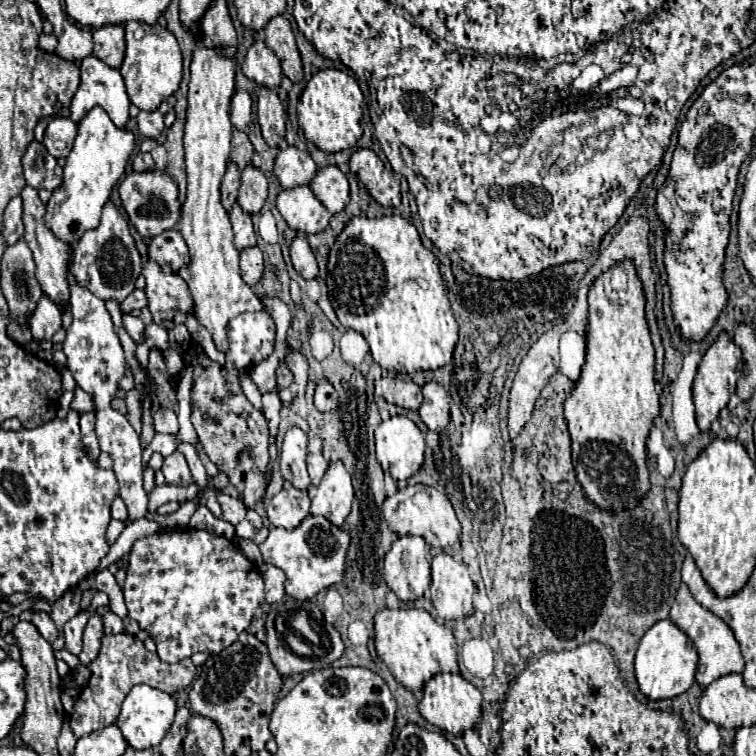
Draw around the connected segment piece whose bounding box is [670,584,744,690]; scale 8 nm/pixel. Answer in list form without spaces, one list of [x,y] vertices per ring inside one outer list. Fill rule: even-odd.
[[[682,584],[678,594],[676,594],[676,600],[672,604],[672,610],[670,610],[670,622],[676,624],[696,646],[698,650],[698,668],[696,668],[696,682],[702,690],[706,690],[716,678],[724,676],[724,674],[734,674],[734,672],[742,672],[744,670],[744,658],[740,654],[740,644],[736,642],[730,626],[714,616],[712,612],[708,612],[706,608],[702,608],[690,594],[688,586]]]

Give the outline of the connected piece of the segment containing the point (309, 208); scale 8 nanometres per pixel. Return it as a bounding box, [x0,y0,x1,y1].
[276,186,332,236]

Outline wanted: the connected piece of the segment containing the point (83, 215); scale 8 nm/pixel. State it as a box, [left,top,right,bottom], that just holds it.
[46,106,134,244]

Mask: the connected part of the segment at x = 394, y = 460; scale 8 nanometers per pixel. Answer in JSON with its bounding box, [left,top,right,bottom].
[376,416,424,482]

